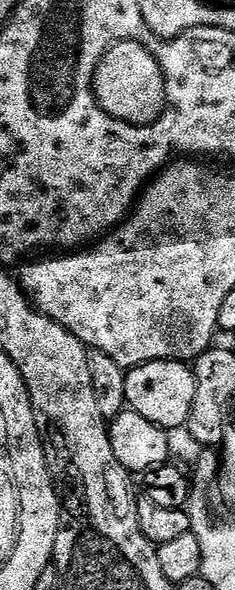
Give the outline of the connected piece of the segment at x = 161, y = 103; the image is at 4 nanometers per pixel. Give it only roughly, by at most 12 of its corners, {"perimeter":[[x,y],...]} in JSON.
{"perimeter":[[120,41],[95,69],[96,101],[131,125],[167,108],[151,51]]}

